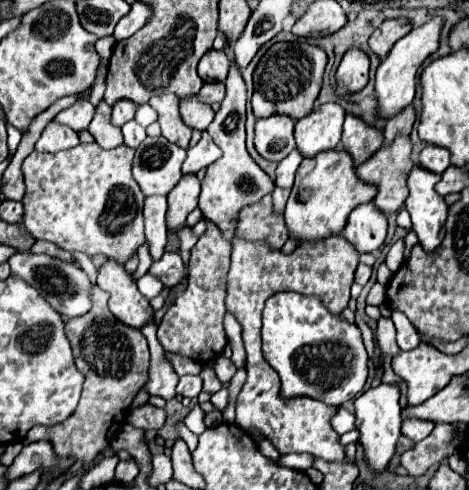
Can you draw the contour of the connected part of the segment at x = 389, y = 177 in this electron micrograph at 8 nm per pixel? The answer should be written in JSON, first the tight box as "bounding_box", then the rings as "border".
{"bounding_box":[356,136,414,214],"border":[[[400,136],[392,142],[392,146],[382,146],[380,150],[376,150],[376,154],[372,154],[362,166],[356,168],[356,172],[360,174],[360,178],[364,182],[372,182],[378,186],[378,194],[374,198],[374,204],[378,210],[382,210],[384,214],[394,214],[402,208],[406,196],[408,196],[408,186],[406,186],[406,178],[414,166],[414,162],[410,160],[412,154],[412,142],[410,136]]]}

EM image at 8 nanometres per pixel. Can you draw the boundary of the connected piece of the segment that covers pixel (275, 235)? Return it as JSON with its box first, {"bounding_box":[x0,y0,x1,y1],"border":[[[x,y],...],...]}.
{"bounding_box":[238,194,288,250],"border":[[[268,194],[258,204],[248,206],[240,212],[238,236],[252,238],[252,240],[264,240],[272,248],[280,250],[284,242],[288,240],[288,228],[282,216],[284,214],[276,214],[272,210],[272,198]]]}

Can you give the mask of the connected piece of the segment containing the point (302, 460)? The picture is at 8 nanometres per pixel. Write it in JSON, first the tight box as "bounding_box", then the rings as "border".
{"bounding_box":[280,456,314,470],"border":[[[282,456],[280,464],[294,468],[294,470],[306,470],[310,468],[314,462],[314,456]]]}

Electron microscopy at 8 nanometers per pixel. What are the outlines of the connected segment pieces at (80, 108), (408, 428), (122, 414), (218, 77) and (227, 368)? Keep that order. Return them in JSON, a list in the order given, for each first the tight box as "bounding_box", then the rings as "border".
[{"bounding_box":[54,101,95,133],"border":[[[78,101],[58,113],[54,120],[70,126],[76,133],[79,133],[80,131],[88,129],[94,113],[95,108],[90,101]]]},{"bounding_box":[401,419,435,443],"border":[[[406,419],[402,422],[401,432],[415,443],[430,435],[435,423],[421,419]]]},{"bounding_box":[24,286,150,464],"border":[[[92,286],[90,312],[66,322],[66,336],[72,344],[76,366],[86,376],[78,408],[62,424],[34,426],[26,434],[24,444],[36,440],[48,440],[54,446],[58,456],[74,456],[76,460],[88,464],[110,444],[110,440],[124,424],[128,406],[146,384],[150,352],[142,332],[118,322],[110,314],[106,302],[108,302],[108,294],[98,286]]]},{"bounding_box":[198,50,230,82],"border":[[[210,50],[208,54],[204,54],[204,58],[200,60],[198,64],[198,74],[200,78],[206,82],[206,78],[210,82],[224,82],[226,74],[228,74],[228,68],[230,68],[230,60],[226,58],[224,52],[216,52],[216,50]]]},{"bounding_box":[214,356,236,382],"border":[[[220,356],[220,358],[218,358],[218,362],[216,362],[214,372],[216,372],[216,376],[218,376],[218,380],[220,380],[220,382],[226,382],[226,380],[230,380],[230,378],[236,374],[236,366],[232,364],[232,360],[230,360],[230,358]]]}]

